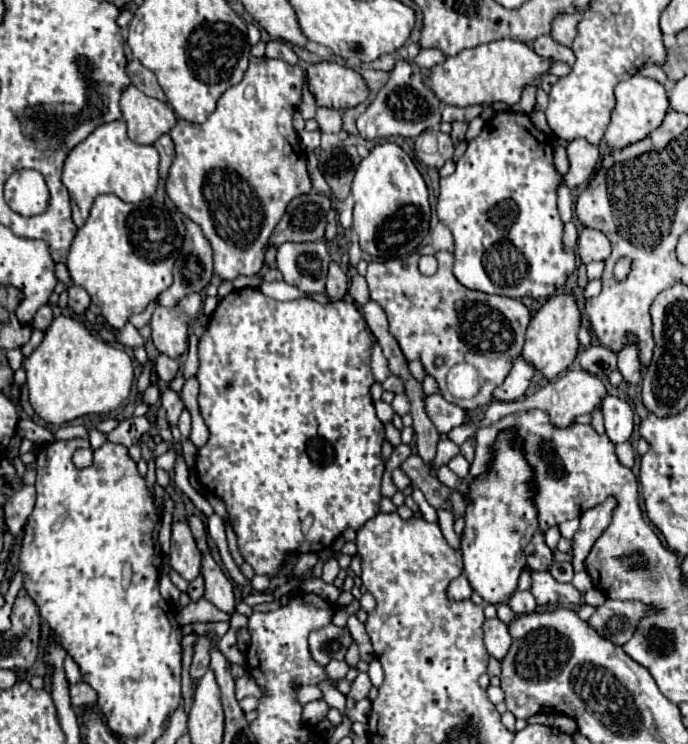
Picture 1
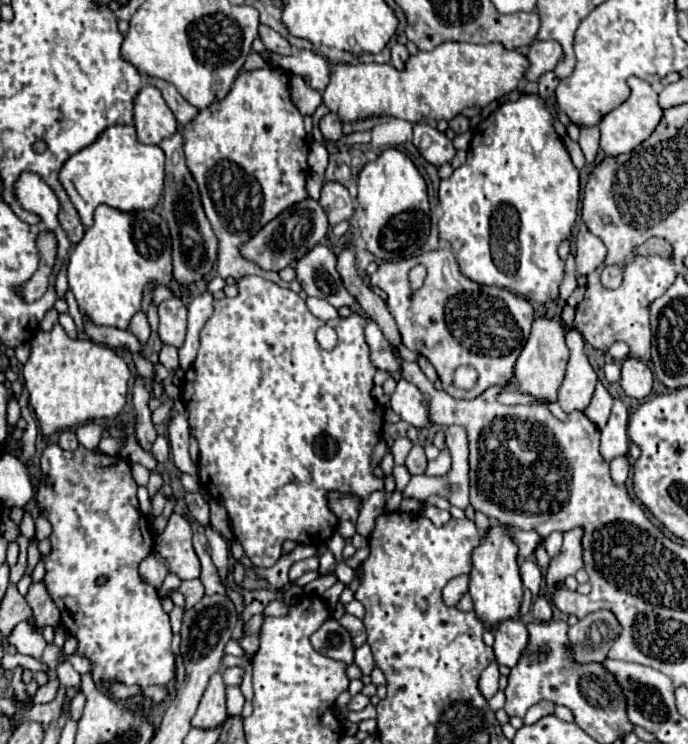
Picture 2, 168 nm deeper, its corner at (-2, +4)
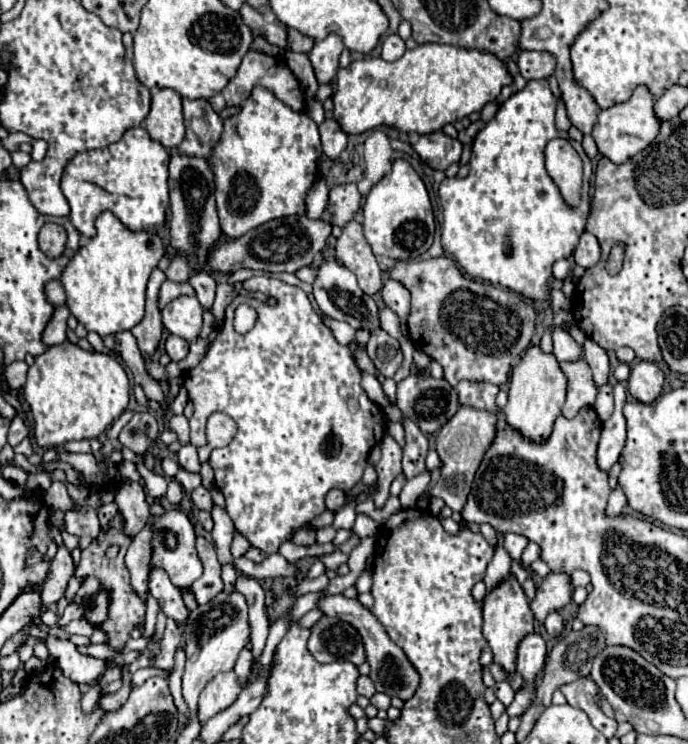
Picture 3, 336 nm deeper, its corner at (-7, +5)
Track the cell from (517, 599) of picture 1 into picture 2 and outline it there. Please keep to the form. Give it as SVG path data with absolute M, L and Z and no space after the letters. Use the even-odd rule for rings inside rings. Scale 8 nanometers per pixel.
M536 598L532 604L532 616L538 622L548 622L552 620L552 606L546 598Z

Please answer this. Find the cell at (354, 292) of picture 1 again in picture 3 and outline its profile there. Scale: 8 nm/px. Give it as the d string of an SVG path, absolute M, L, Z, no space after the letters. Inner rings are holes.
M385 279L385 285L383 285L381 293L383 293L385 305L391 307L399 315L401 325L405 325L405 321L407 321L407 307L409 307L409 291L403 285L399 285L399 281Z

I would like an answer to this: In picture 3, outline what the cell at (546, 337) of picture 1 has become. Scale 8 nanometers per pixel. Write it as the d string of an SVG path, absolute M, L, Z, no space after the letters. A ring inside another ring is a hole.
M531 345L513 367L511 385L509 385L509 403L505 407L507 423L513 429L519 429L527 439L545 441L551 435L555 417L561 413L567 391L567 377L559 367L559 361L553 353L541 351L541 345Z

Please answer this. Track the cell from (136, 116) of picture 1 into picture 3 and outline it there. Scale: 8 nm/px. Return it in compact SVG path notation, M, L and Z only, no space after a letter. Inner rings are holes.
M159 89L151 97L151 111L145 119L149 137L161 143L165 149L173 149L183 141L183 113L181 97L173 89Z

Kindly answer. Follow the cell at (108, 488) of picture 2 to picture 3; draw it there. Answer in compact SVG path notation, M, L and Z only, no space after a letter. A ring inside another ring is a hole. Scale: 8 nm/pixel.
M117 513L113 521L107 525L107 529L101 529L101 533L89 543L89 547L83 549L81 561L75 565L75 577L79 581L85 581L87 577L97 577L101 583L101 591L109 593L109 613L107 613L107 619L99 627L107 633L109 637L107 643L113 649L125 647L125 643L131 639L131 631L135 629L135 625L141 625L145 621L145 609L147 609L147 603L133 591L131 575L129 575L129 569L125 567L125 553L129 545L131 545L131 537L123 531L123 515ZM111 543L119 545L119 555L115 557L115 561L109 561L105 557L105 551Z

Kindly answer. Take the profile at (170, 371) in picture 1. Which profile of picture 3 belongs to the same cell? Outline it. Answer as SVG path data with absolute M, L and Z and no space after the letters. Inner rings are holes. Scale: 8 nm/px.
M169 335L169 337L167 337L165 347L167 347L167 355L169 355L171 361L175 361L175 363L183 361L183 359L187 357L187 351L189 351L189 343L183 341L181 337L175 337L175 335Z

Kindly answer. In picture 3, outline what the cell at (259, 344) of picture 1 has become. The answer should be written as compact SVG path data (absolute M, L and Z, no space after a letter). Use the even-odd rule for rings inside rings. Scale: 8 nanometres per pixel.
M251 277L243 281L243 287L247 291L261 291L275 299L275 305L237 295L225 311L221 333L213 339L201 363L185 373L183 383L195 407L189 419L193 445L203 445L205 421L213 411L227 413L237 423L237 435L227 447L211 451L209 465L213 467L215 487L225 497L227 513L235 529L247 537L255 549L273 555L295 531L303 525L311 525L311 521L325 511L325 495L329 489L353 489L361 483L367 455L377 445L375 427L387 425L387 419L381 407L375 405L361 387L363 371L355 359L359 345L355 341L349 345L337 343L333 331L313 311L305 291L271 277ZM241 303L257 311L255 327L245 335L233 331L233 311Z

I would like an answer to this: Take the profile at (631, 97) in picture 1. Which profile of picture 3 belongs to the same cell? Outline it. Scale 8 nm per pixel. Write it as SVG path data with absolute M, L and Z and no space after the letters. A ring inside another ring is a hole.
M639 85L633 91L629 101L613 105L611 109L599 111L597 127L593 129L593 139L599 147L599 151L615 163L623 163L623 161L631 159L633 155L637 155L639 151L643 151L657 137L659 127L661 127L661 121L655 115L653 105L655 105L655 99L651 95L651 91L645 85Z

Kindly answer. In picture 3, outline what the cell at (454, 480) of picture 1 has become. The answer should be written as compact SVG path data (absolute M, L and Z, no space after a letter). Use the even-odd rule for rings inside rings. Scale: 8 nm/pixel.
M497 533L497 547L495 547L495 555L493 559L489 561L489 567L487 567L487 573L485 573L485 585L487 585L487 591L493 589L495 585L499 585L511 571L511 555L505 551L503 547L503 533Z

